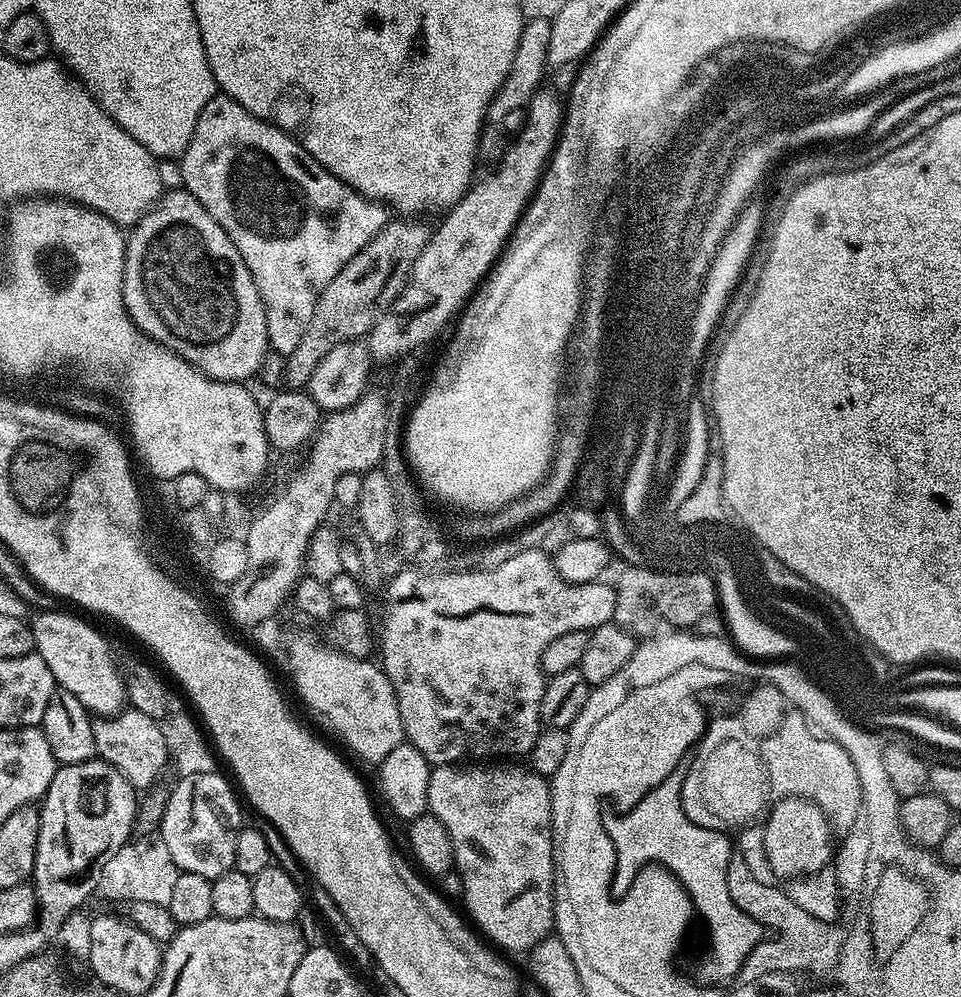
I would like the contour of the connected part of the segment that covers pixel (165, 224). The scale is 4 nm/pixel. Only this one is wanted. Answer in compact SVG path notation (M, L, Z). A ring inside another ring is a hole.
M168 190L156 201L156 205L150 209L137 224L131 225L130 231L126 236L124 245L124 305L128 311L130 319L136 323L144 335L161 344L163 348L169 348L186 362L190 362L199 372L205 372L212 380L231 380L233 382L248 382L248 379L259 377L260 367L263 366L263 360L267 358L270 351L268 346L268 331L266 330L266 310L262 306L262 298L258 294L258 286L254 286L254 278L242 262L242 254L238 254L238 246L230 242L226 230L210 218L210 214L186 190Z

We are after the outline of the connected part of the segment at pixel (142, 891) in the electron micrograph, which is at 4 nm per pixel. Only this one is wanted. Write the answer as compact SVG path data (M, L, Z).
M138 838L129 841L122 850L112 855L100 869L97 869L96 892L98 896L112 900L125 900L125 902L153 902L155 905L168 906L172 889L181 872L170 857L166 846L155 839L152 840Z

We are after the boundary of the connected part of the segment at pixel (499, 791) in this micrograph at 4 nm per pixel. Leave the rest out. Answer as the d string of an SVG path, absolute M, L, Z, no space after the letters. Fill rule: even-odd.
M461 762L458 764L435 765L430 774L430 790L428 791L428 812L446 826L446 834L450 834L450 842L454 846L456 859L455 871L464 879L464 895L462 903L468 907L472 920L497 944L508 952L527 953L538 942L549 939L553 935L556 922L556 902L554 889L556 872L554 871L554 833L552 830L552 789L549 781L533 772L531 767L524 768L520 762Z

